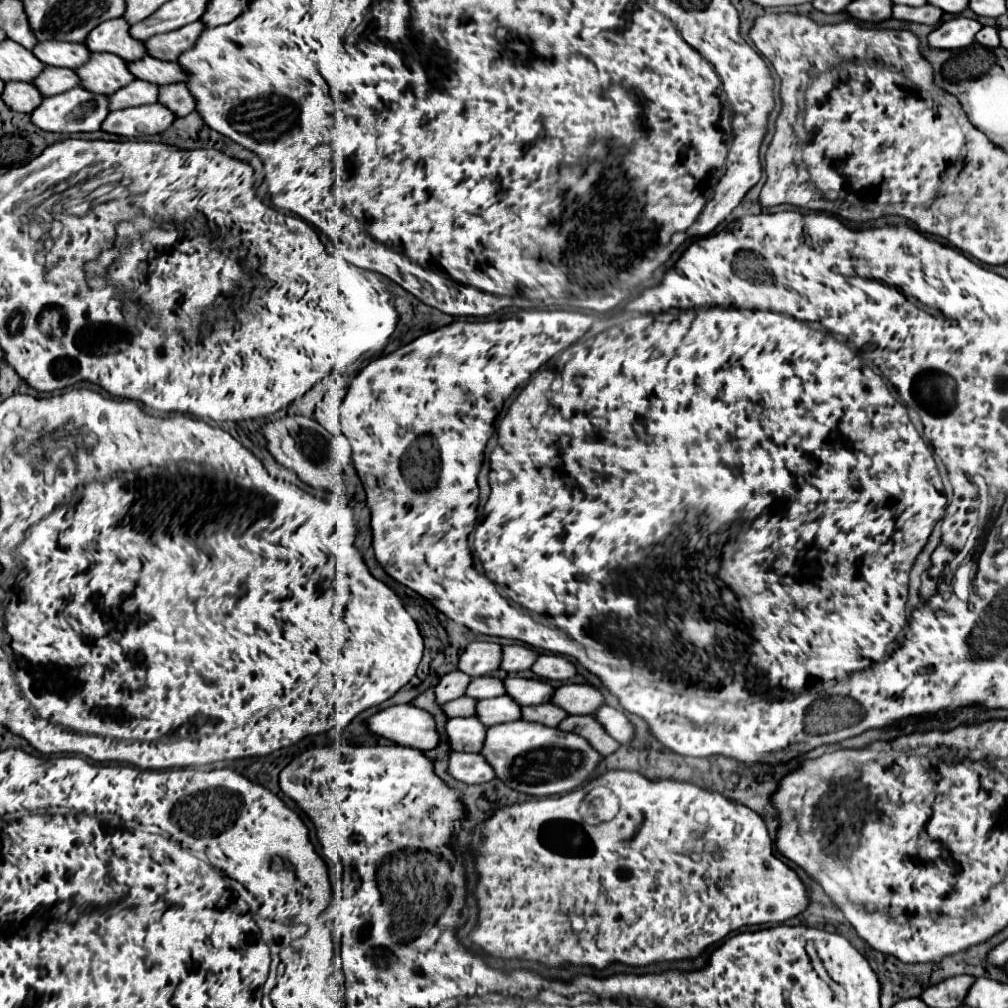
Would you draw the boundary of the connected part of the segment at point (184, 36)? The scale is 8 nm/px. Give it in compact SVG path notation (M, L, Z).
M198 20L198 22L192 22L184 28L180 28L180 30L156 34L156 36L148 38L144 42L144 48L146 48L146 54L152 58L176 62L182 52L186 52L188 48L194 46L194 42L198 40L198 36L202 32L204 32L204 24Z

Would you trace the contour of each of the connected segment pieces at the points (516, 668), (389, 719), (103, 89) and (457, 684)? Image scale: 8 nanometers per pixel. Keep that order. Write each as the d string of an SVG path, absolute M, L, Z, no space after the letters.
M520 644L502 646L500 668L506 672L522 672L522 670L528 670L536 658L538 654L526 646L520 646Z
M412 704L390 706L368 718L368 730L376 736L392 740L394 744L416 750L432 750L438 744L434 718Z
M92 54L88 64L76 68L76 74L80 78L80 86L88 88L88 92L104 96L114 94L134 80L134 76L128 72L128 64L112 54Z
M450 672L446 674L440 684L434 688L434 694L436 694L436 702L438 704L444 704L444 702L450 702L450 700L456 700L460 696L464 696L464 690L468 686L470 678L464 676L462 672Z

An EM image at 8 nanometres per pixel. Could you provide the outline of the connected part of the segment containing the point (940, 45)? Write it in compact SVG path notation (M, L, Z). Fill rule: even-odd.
M954 18L954 20L942 22L936 30L928 34L928 46L936 50L966 48L974 42L974 36L980 28L982 26L970 18Z

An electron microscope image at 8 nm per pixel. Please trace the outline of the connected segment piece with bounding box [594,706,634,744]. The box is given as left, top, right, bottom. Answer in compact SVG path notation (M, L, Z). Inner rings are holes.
M602 706L596 710L594 718L620 744L628 744L632 740L632 736L634 736L632 724L626 720L626 716L620 710L614 710L610 706Z

